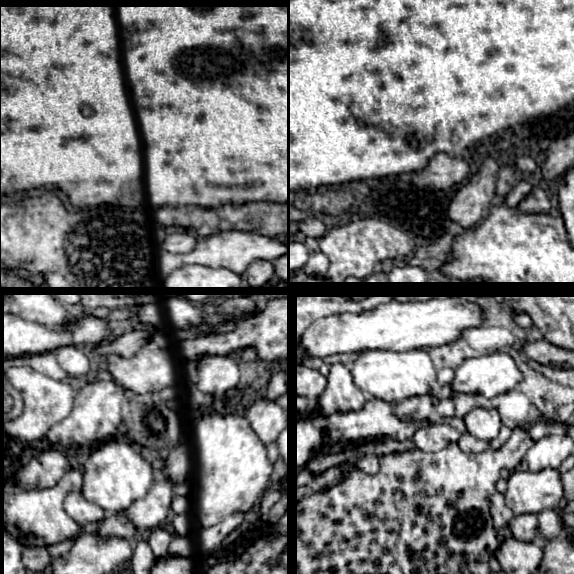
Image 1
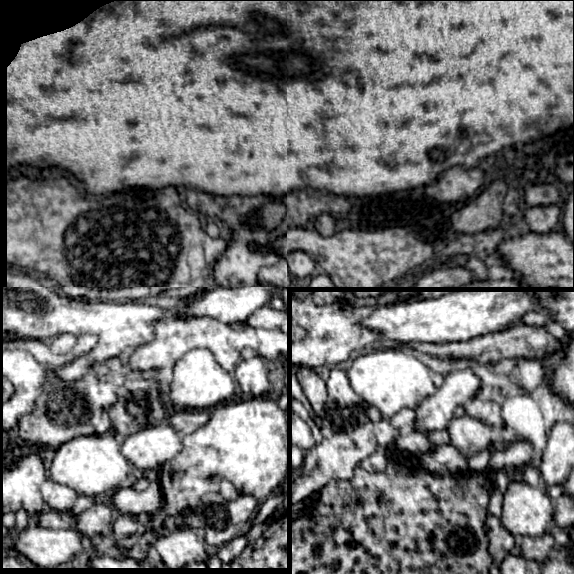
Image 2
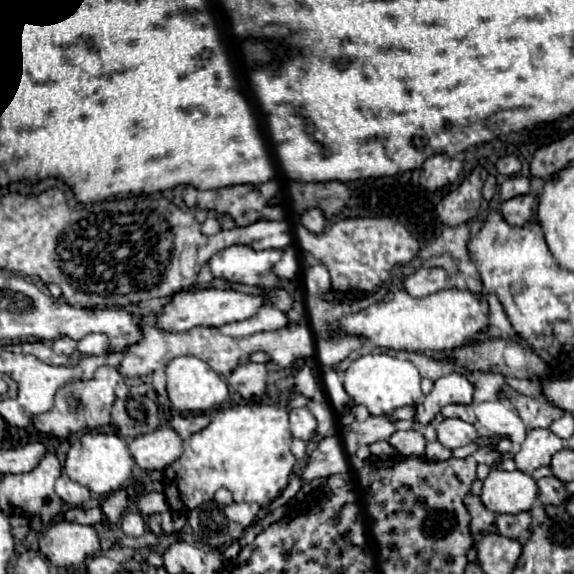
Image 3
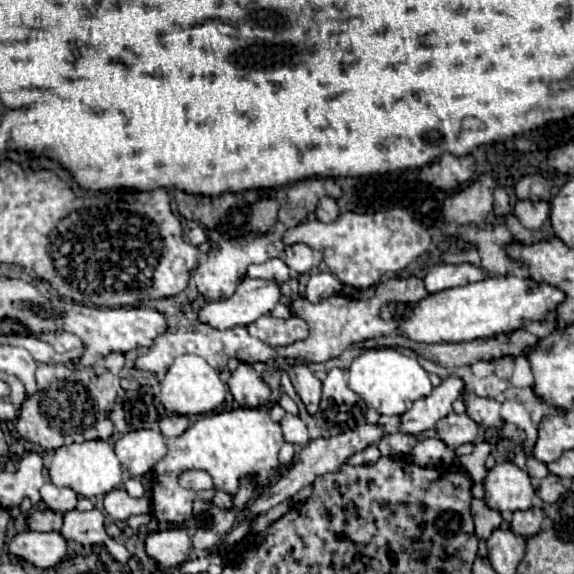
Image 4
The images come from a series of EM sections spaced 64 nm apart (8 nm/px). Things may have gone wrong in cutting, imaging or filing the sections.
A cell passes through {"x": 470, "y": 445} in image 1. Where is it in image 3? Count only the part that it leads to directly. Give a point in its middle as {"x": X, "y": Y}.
{"x": 435, "y": 452}

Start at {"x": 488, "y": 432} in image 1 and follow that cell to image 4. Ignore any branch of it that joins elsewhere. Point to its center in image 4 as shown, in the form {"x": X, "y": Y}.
{"x": 457, "y": 429}

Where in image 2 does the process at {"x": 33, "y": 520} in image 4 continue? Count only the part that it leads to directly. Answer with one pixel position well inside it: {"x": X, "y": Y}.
{"x": 51, "y": 519}

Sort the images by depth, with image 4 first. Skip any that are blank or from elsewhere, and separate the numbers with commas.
4, 2, 3, 1

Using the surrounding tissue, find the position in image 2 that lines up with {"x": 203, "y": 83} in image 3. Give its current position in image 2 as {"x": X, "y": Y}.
{"x": 189, "y": 99}

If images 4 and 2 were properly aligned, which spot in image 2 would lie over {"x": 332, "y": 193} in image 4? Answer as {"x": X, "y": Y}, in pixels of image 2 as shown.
{"x": 334, "y": 208}

